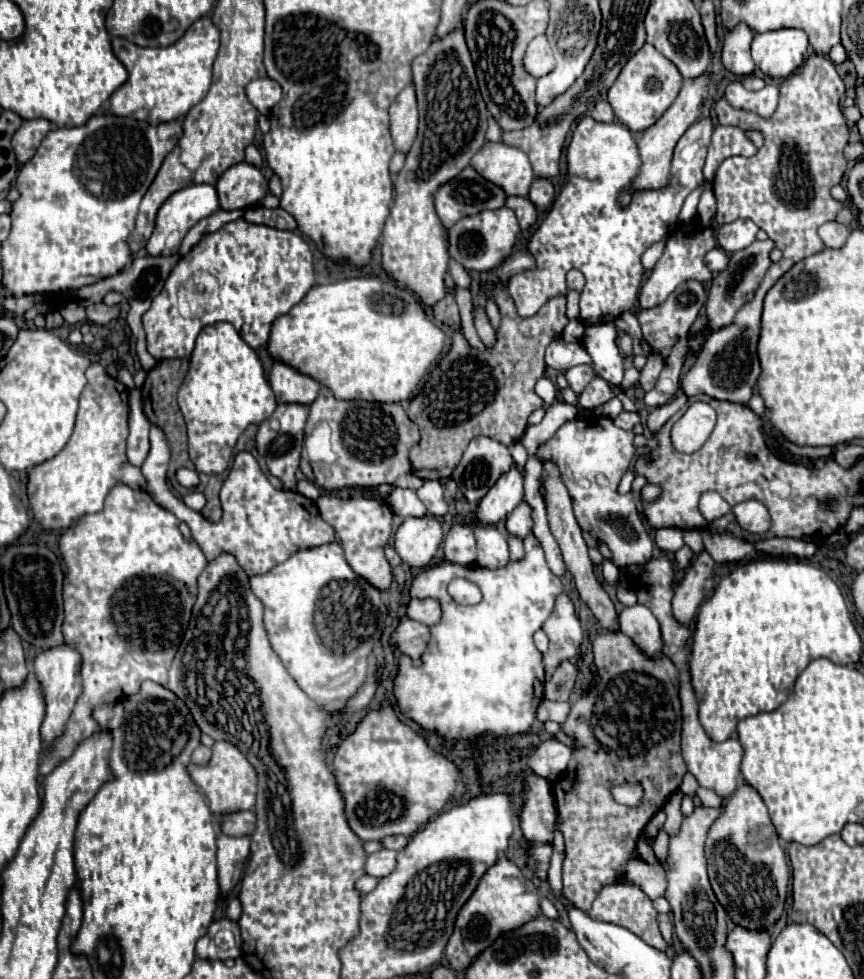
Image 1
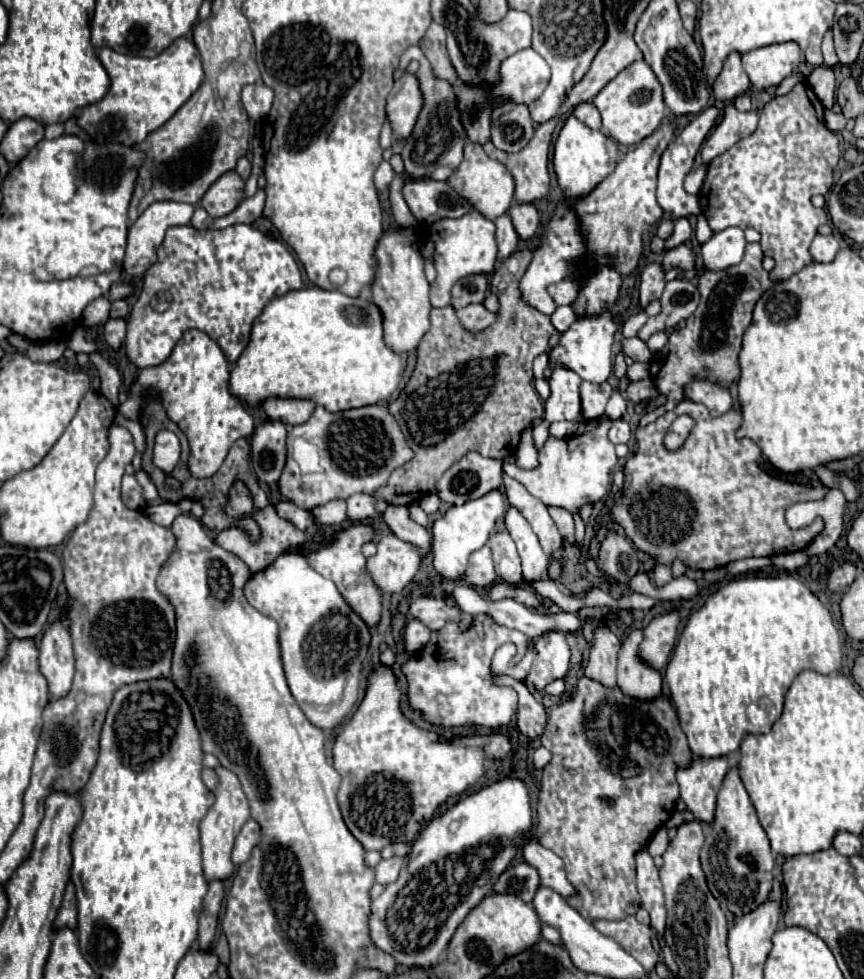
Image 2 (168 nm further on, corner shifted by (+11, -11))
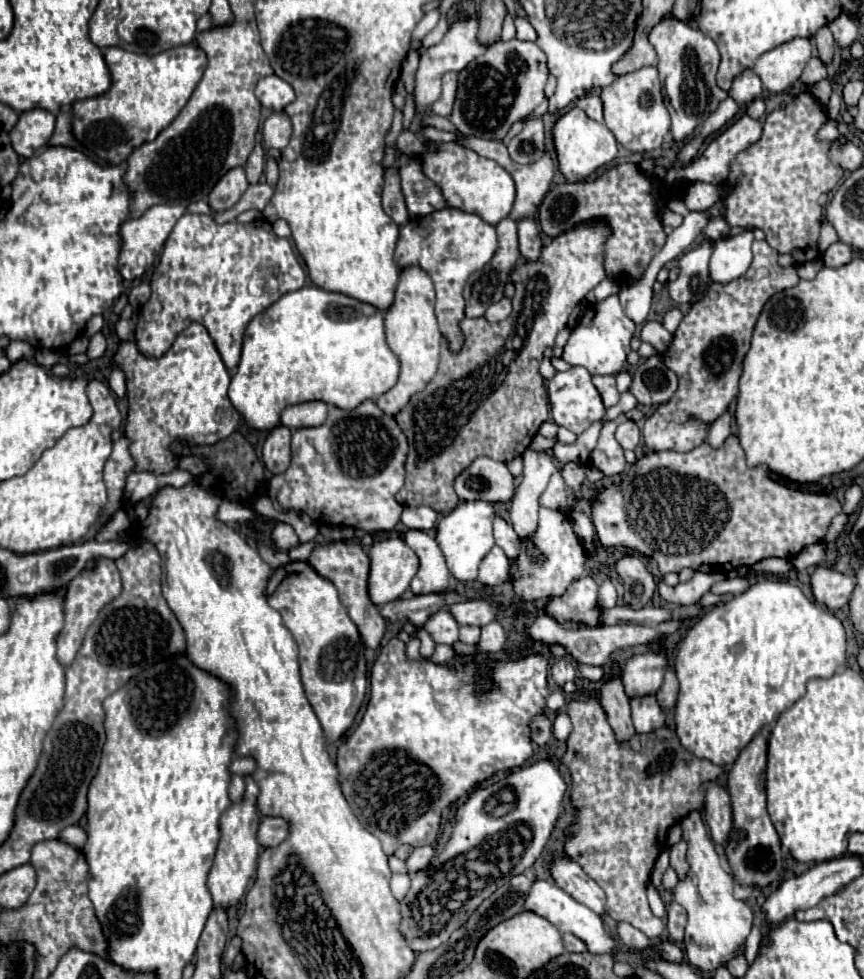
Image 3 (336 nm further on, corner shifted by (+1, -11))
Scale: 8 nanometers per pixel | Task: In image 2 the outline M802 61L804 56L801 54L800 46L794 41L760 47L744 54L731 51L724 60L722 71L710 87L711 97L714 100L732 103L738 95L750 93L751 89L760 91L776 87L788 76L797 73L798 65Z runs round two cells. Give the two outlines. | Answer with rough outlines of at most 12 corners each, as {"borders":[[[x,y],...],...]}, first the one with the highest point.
{"borders":[[[794,41],[741,54],[754,91],[780,85],[804,61]],[[731,51],[710,87],[712,99],[732,103],[750,93],[741,53]]]}

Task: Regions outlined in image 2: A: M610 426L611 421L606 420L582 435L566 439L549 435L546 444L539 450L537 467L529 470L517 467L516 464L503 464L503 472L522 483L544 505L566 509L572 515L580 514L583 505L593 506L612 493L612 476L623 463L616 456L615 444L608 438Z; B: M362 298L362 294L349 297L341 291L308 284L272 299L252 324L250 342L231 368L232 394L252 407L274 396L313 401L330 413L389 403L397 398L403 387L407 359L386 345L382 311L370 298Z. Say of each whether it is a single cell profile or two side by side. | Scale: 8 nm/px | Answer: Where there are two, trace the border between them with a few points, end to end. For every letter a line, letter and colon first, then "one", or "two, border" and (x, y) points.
A: one
B: one

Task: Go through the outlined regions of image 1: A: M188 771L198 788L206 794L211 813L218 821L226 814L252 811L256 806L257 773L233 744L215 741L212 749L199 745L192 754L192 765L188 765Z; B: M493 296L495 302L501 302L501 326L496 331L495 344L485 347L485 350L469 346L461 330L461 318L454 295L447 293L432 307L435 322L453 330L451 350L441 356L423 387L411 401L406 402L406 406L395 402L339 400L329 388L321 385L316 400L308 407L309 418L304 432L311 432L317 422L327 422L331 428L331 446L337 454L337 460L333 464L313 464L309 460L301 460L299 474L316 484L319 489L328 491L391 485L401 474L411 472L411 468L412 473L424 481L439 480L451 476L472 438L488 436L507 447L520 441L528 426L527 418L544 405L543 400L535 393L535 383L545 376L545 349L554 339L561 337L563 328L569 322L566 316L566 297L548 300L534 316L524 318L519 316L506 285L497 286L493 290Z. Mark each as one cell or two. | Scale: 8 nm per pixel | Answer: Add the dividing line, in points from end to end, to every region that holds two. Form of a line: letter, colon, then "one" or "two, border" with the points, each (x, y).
A: two, border (212, 749), (206, 764), (192, 765)
B: two, border (405, 406), (405, 412), (417, 426), (420, 436), (418, 442), (408, 453), (411, 467)

